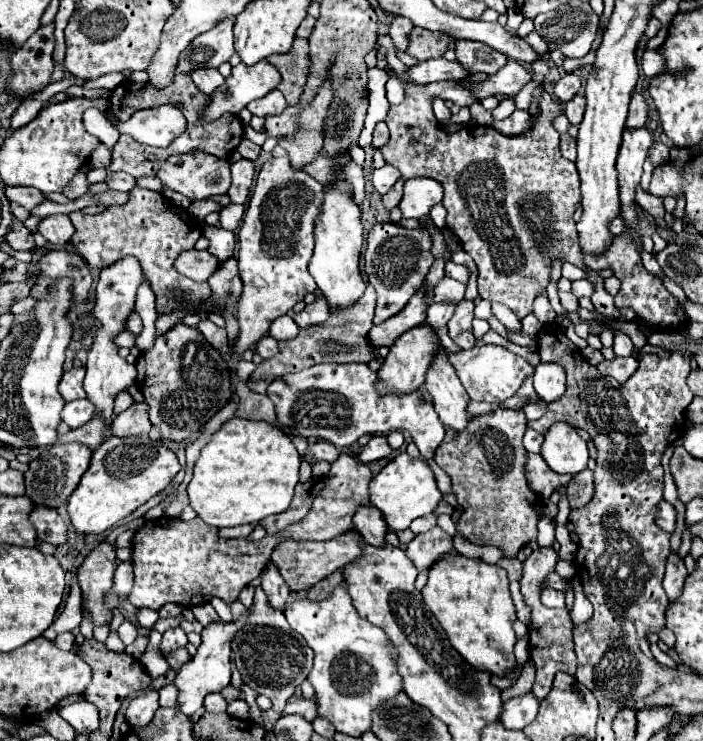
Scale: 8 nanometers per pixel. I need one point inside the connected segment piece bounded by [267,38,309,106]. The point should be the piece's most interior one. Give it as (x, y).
(294, 65)

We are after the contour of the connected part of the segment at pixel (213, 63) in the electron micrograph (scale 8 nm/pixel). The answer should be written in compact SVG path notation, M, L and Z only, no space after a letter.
M223 20L223 24L191 40L181 52L175 72L191 74L199 68L219 68L233 56L233 52L233 20Z

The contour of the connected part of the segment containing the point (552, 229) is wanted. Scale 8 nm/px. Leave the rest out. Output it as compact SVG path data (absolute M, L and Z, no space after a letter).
M457 80L440 81L433 86L409 86L403 104L391 106L387 116L387 126L391 132L389 142L381 148L387 164L395 166L401 176L407 178L433 178L443 184L445 196L443 206L447 202L447 228L459 238L461 248L475 260L479 268L479 296L491 302L501 302L509 306L519 318L525 318L533 312L533 300L547 290L551 280L551 264L555 260L571 262L587 272L587 280L595 286L593 306L605 316L613 316L621 320L617 308L613 304L613 296L603 288L603 276L593 272L583 264L583 256L579 252L579 238L575 230L573 212L581 200L579 194L579 178L577 166L565 160L559 152L559 132L553 128L553 120L563 114L561 102L547 90L541 92L539 112L531 116L531 130L519 136L503 136L491 126L473 126L461 128L457 132L447 132L437 124L433 114L433 100L452 99L454 104L470 106L477 101L470 90L457 84Z

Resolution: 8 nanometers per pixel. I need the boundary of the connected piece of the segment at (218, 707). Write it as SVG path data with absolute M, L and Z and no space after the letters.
M211 694L205 698L205 710L207 712L225 712L227 710L227 702L221 694Z

